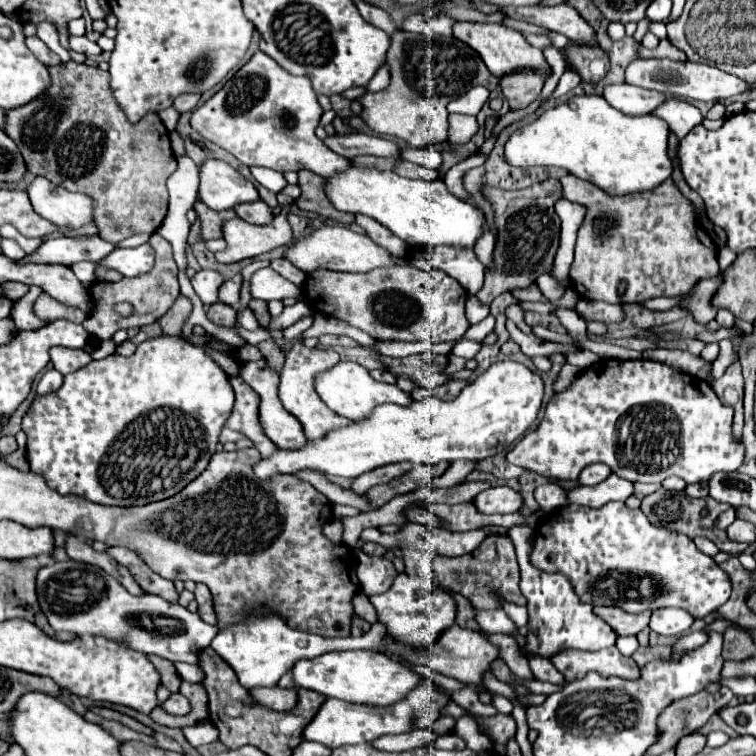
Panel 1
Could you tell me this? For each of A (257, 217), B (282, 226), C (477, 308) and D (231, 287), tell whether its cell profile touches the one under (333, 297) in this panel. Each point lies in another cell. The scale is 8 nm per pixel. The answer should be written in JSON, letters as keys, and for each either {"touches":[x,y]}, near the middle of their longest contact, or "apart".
{"A":"apart","B":"apart","C":{"touches":[465,313]},"D":"apart"}

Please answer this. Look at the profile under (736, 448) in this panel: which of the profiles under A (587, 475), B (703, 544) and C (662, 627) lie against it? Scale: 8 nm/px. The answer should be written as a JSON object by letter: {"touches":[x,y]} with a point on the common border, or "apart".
{"A":{"touches":[596,462]},"B":"apart","C":"apart"}

